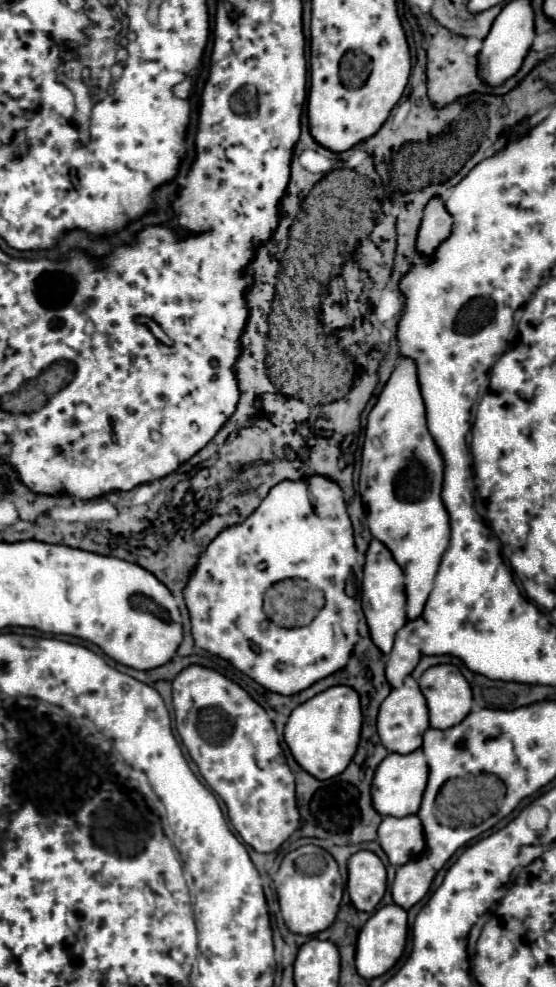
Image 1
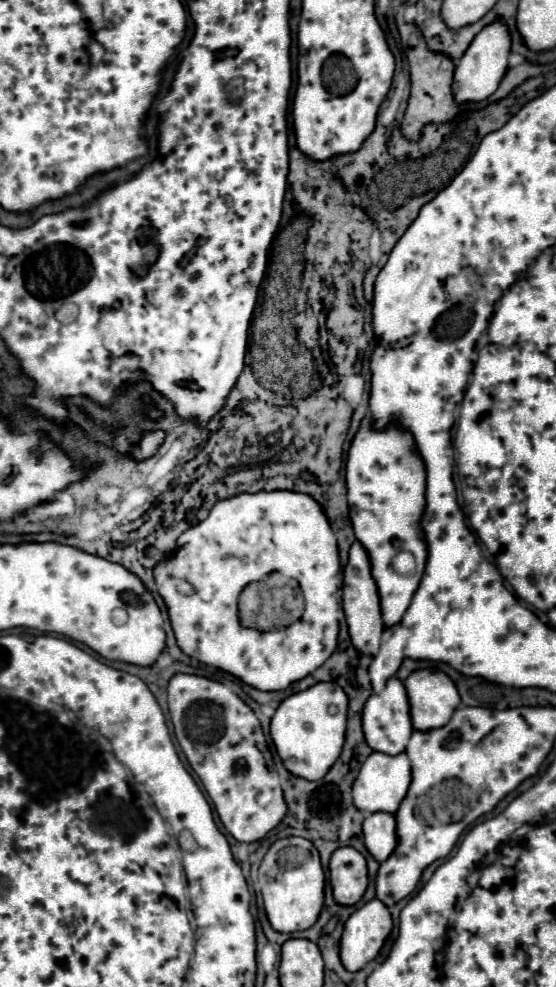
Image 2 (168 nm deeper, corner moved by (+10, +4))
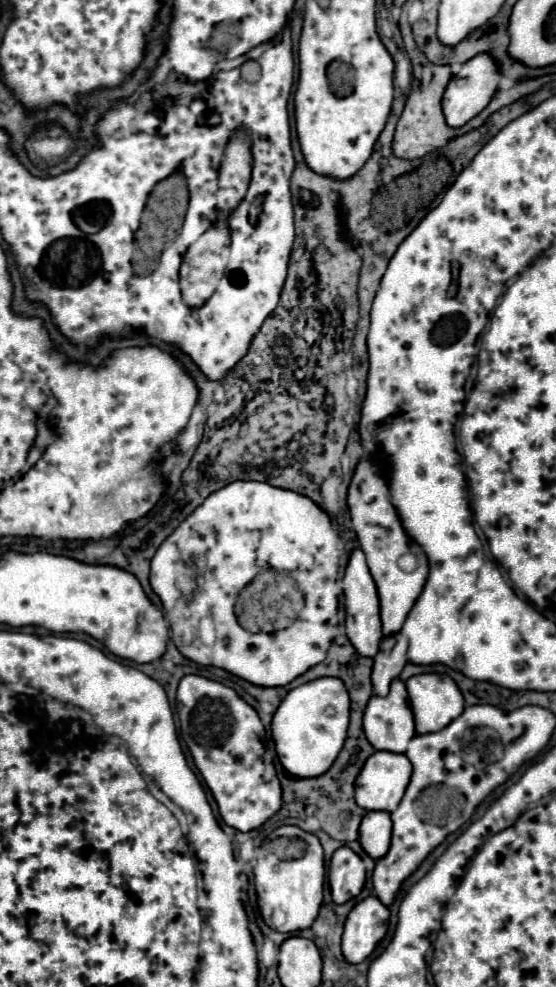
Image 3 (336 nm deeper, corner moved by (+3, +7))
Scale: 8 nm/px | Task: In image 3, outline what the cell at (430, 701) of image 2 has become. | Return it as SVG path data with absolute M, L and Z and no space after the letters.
M419 674L419 676L411 676L407 682L407 692L409 692L409 704L415 716L415 732L417 734L431 734L431 732L439 732L443 730L451 720L455 720L463 708L463 696L457 688L457 684L445 676L445 674Z

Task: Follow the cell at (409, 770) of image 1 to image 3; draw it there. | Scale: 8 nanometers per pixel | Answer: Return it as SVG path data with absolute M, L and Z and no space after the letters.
M375 752L367 758L365 766L361 768L357 780L355 780L355 800L365 810L385 810L393 812L409 784L411 778L411 762L405 754L393 754L393 752Z

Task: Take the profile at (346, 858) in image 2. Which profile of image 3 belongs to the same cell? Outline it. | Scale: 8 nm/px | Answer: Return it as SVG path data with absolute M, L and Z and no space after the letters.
M341 846L329 864L329 888L335 904L355 898L365 884L365 866L361 858L347 846Z

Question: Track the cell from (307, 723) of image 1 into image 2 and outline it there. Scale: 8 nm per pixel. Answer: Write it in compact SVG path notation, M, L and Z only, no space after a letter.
M316 683L280 703L270 723L270 735L280 759L292 775L308 781L322 779L340 757L348 721L348 697L338 683Z

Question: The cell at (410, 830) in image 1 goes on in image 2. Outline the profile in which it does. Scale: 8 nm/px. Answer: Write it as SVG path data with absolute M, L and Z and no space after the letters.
M372 813L364 821L364 845L378 863L384 863L398 845L396 817L392 813Z

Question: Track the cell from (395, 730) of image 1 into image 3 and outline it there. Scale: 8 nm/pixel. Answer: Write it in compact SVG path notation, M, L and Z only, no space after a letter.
M399 678L391 682L391 690L385 698L373 696L367 702L365 716L363 716L363 732L375 750L387 750L395 754L403 754L407 750L409 740L415 736L415 724L413 724L413 712L407 700L407 688Z

